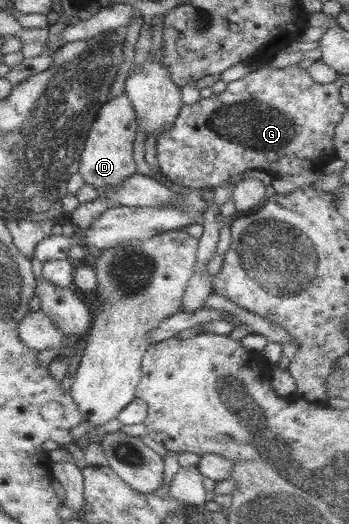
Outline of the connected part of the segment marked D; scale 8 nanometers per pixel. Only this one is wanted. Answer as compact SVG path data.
M125 93L110 98L99 109L96 120L88 133L78 172L85 184L92 185L99 191L100 197L105 196L104 193L107 190L114 190L120 186L125 178L136 172L136 165L133 161L133 144L137 126L136 111Z

